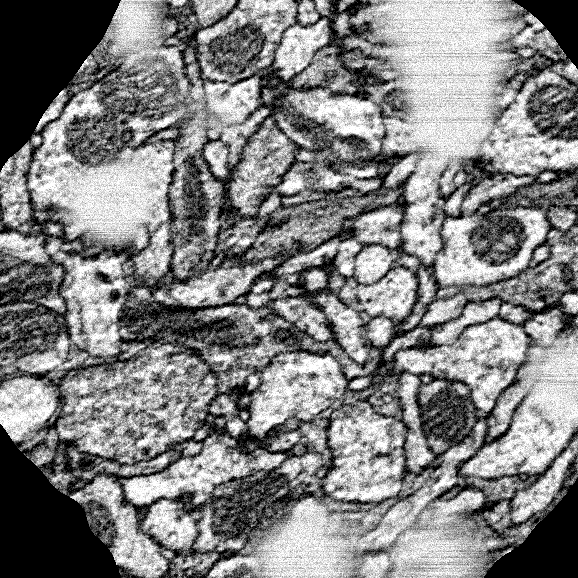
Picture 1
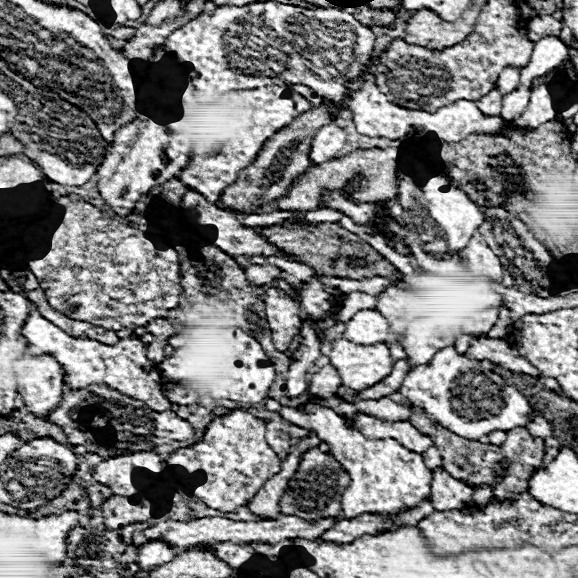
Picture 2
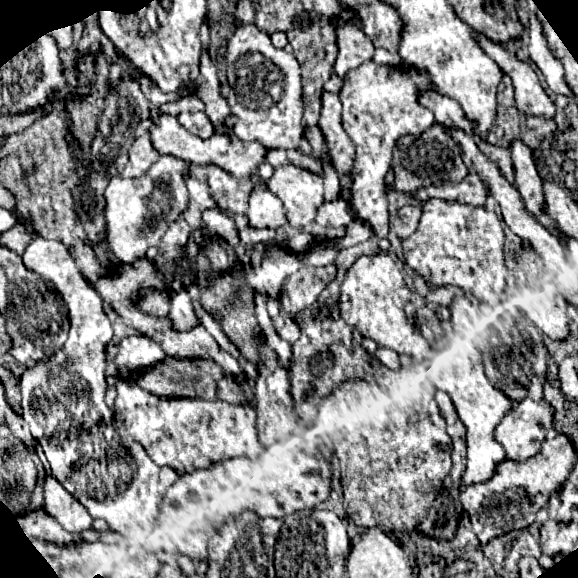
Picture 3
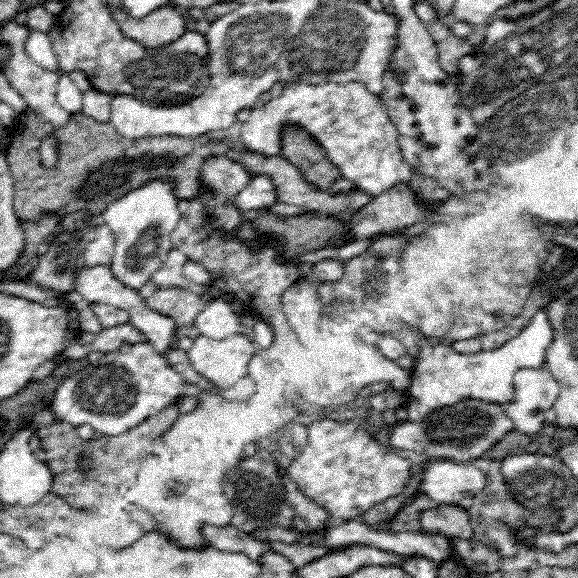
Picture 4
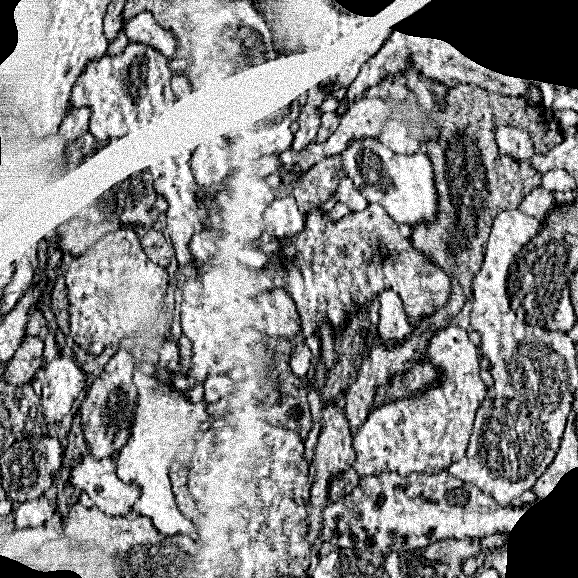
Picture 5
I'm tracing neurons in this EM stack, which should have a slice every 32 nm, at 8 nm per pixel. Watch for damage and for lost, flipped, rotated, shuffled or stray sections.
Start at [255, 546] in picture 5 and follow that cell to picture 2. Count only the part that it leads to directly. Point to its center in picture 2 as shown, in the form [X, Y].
[93, 268]

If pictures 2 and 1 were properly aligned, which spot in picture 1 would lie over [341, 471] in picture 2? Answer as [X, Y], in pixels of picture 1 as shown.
[452, 385]

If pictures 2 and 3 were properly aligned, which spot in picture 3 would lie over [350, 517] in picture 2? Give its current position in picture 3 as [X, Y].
[430, 114]

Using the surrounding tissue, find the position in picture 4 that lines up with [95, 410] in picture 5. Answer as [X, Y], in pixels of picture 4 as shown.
[464, 444]

